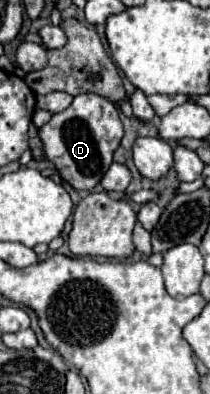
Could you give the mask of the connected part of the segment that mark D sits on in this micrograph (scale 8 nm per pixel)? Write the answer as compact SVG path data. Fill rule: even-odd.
M79 94L67 110L53 114L53 118L39 130L39 136L45 148L45 158L55 164L61 178L75 190L89 192L113 164L113 152L123 138L123 124L119 120L117 106L109 100L97 94Z

